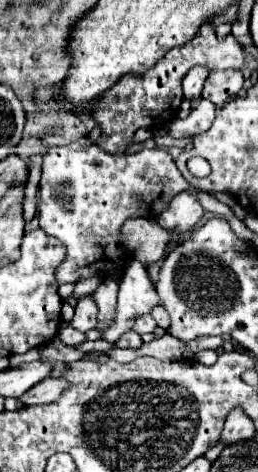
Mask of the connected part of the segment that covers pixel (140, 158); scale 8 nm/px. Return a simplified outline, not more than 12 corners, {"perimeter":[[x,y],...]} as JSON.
{"perimeter":[[167,151],[43,155],[39,227],[55,277],[121,278],[119,229],[187,181]]}

